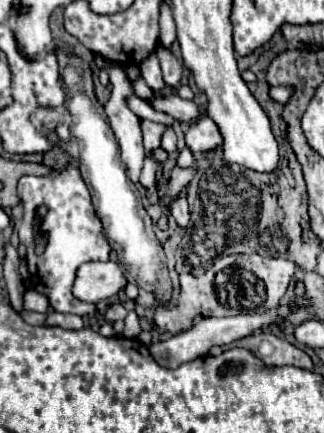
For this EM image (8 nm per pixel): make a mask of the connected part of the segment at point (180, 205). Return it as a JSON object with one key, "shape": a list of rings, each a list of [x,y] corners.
{"shape":[[[184,186],[180,190],[180,194],[170,202],[170,214],[176,218],[176,222],[186,228],[190,222],[190,214],[188,214],[188,186]]]}

